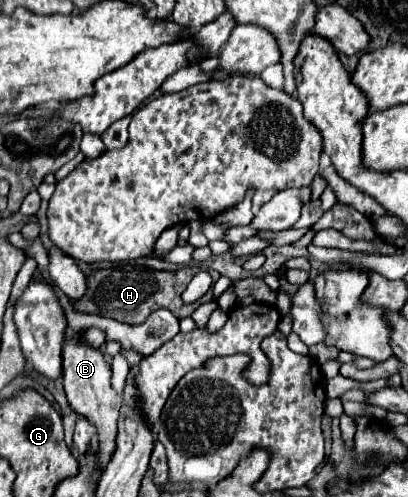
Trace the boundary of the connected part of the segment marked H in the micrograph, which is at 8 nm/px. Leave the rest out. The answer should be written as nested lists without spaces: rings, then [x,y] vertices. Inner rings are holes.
[[[119,264],[107,270],[97,270],[91,276],[87,276],[89,290],[81,300],[73,302],[73,308],[79,312],[99,314],[127,324],[143,324],[153,310],[167,308],[173,316],[181,320],[185,316],[191,316],[193,310],[199,306],[199,302],[195,304],[181,302],[181,294],[197,270],[199,268],[181,268],[175,272],[159,272],[137,264]]]

